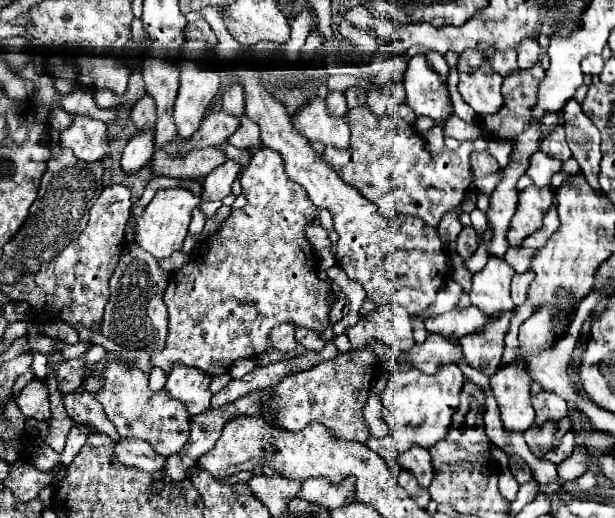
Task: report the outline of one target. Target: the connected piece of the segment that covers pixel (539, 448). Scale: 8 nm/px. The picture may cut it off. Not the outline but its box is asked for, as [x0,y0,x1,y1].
[528,421,556,457]

